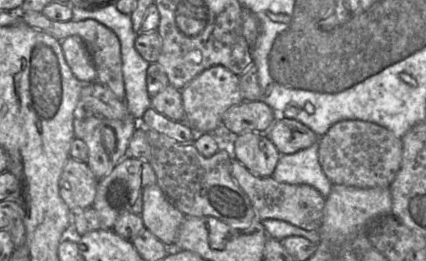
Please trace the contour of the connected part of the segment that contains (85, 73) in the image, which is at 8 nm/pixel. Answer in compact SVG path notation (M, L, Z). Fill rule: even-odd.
M69 36L61 41L65 60L73 75L81 82L94 82L97 72L86 45L79 36Z

